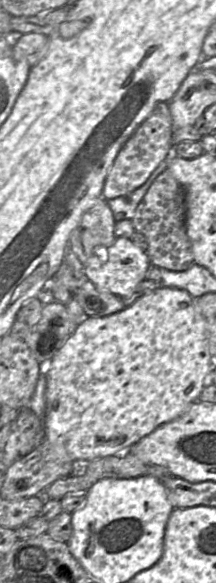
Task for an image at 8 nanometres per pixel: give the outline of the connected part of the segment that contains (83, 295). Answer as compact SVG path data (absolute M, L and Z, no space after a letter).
M66 252L62 265L48 283L50 284L54 302L60 302L66 306L72 298L76 298L88 318L109 316L125 308L125 304L120 297L95 286L86 278L84 271L76 272L76 270L73 270L66 261Z

